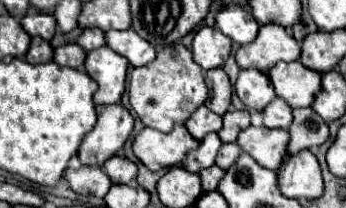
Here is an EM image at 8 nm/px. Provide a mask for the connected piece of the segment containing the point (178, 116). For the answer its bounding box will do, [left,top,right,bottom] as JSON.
[130,43,208,131]

